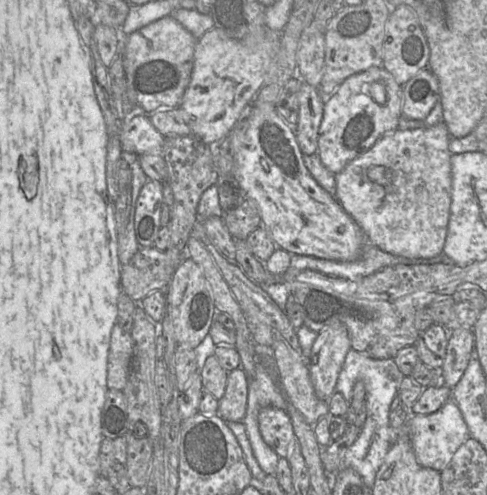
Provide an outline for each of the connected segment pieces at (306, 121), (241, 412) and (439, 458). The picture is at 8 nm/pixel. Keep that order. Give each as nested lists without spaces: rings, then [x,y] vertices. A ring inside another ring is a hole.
[[[306,82],[302,83],[299,91],[299,117],[295,136],[303,155],[317,153],[324,103],[317,88]]]
[[[239,367],[228,373],[223,397],[218,400],[217,414],[224,421],[243,421],[248,404],[248,377]]]
[[[450,399],[431,414],[412,414],[405,423],[411,444],[420,465],[441,472],[451,461],[458,448],[470,437],[467,424],[457,404]]]

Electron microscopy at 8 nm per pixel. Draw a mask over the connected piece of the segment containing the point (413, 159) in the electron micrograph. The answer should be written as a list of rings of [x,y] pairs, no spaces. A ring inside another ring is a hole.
[[[444,122],[426,128],[396,129],[335,174],[335,197],[360,226],[367,241],[386,253],[406,258],[433,258],[442,254],[452,199],[450,139]]]

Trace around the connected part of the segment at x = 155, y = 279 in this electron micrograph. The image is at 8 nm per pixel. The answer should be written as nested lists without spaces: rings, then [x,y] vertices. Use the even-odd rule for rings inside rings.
[[[154,247],[139,248],[131,260],[121,266],[122,293],[139,303],[154,291],[164,291],[181,255],[161,252]]]

